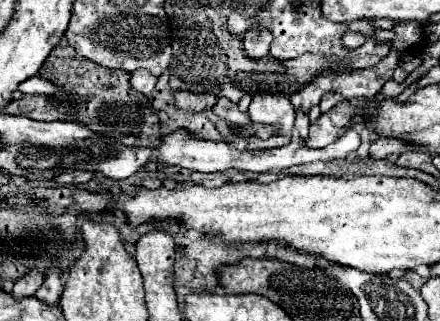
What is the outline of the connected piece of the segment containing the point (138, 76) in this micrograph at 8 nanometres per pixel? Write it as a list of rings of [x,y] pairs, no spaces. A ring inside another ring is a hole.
[[[137,69],[131,73],[131,87],[137,89],[139,93],[143,95],[149,95],[153,91],[157,83],[157,77],[153,77],[149,71],[143,71],[143,69]]]

